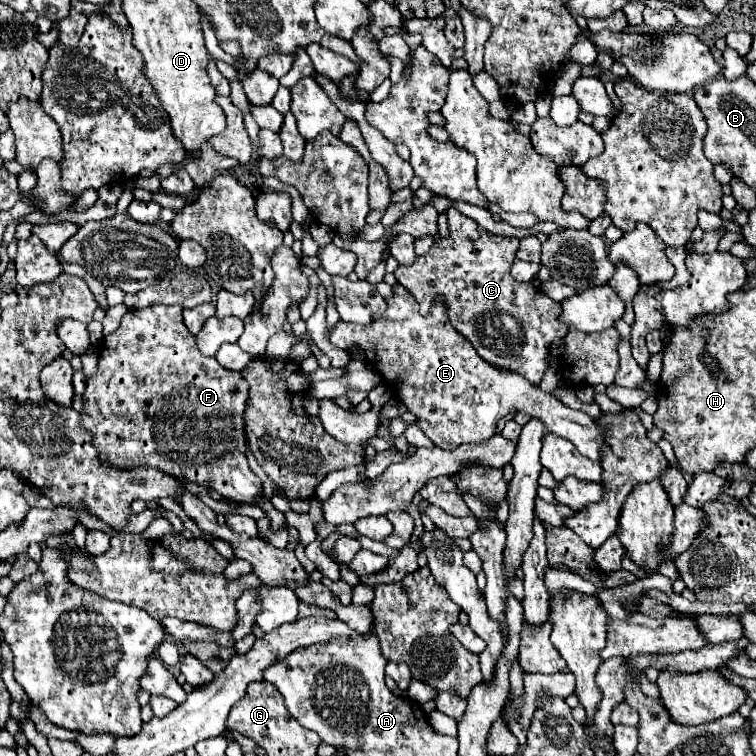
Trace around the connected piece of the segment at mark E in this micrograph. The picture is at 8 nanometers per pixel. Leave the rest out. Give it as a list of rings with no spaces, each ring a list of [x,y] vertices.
[[[396,285],[392,287],[392,297],[386,299],[386,313],[382,319],[376,319],[374,323],[362,327],[356,323],[338,321],[330,331],[330,343],[344,351],[356,351],[360,353],[366,363],[370,363],[386,381],[386,385],[396,393],[396,399],[416,417],[416,425],[424,431],[426,437],[430,437],[440,449],[456,449],[462,443],[480,443],[490,439],[496,433],[496,425],[502,417],[506,417],[512,411],[526,411],[528,415],[540,419],[548,433],[560,435],[576,445],[582,455],[592,459],[594,463],[602,461],[602,447],[604,447],[604,427],[586,415],[584,411],[570,409],[562,405],[556,397],[550,393],[544,393],[538,385],[528,383],[518,375],[516,371],[502,371],[500,367],[494,367],[492,363],[484,363],[480,355],[476,355],[474,347],[468,339],[464,339],[454,327],[450,325],[450,319],[446,315],[446,303],[442,295],[434,299],[434,307],[430,309],[430,315],[420,315],[418,303],[406,287]]]

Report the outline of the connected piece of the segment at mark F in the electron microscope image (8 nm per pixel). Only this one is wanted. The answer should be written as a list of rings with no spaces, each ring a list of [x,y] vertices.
[[[152,305],[146,309],[130,309],[120,327],[106,335],[98,355],[98,371],[88,377],[82,395],[84,407],[80,423],[92,433],[98,459],[110,467],[154,467],[196,485],[208,487],[230,501],[252,503],[262,495],[260,479],[250,471],[244,447],[244,409],[248,387],[242,373],[224,369],[214,357],[198,351],[196,339],[184,325],[182,307]]]

